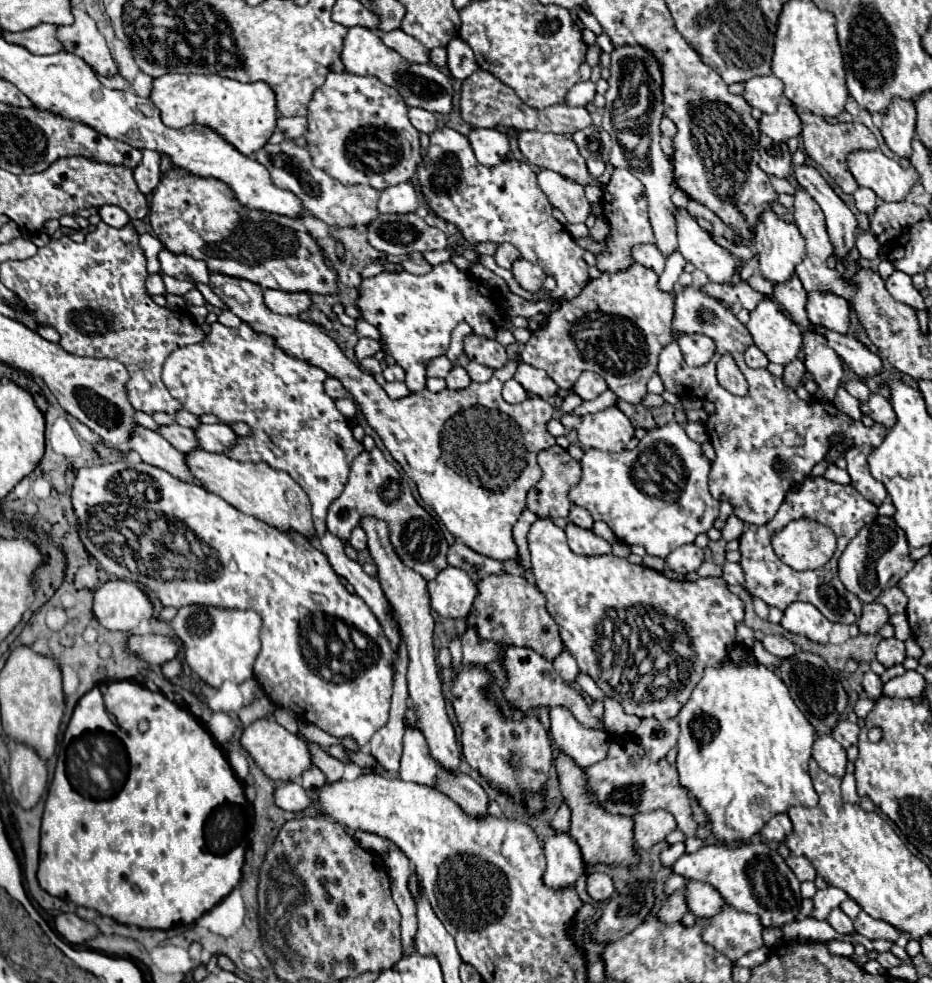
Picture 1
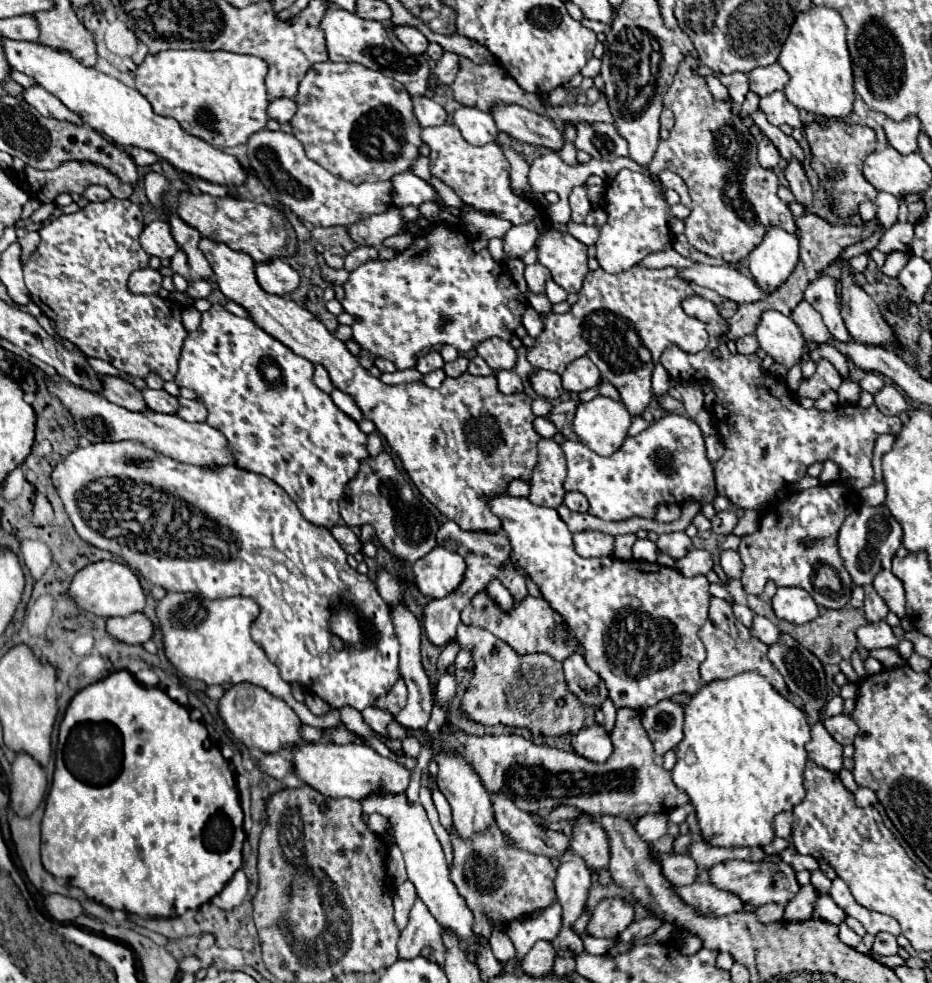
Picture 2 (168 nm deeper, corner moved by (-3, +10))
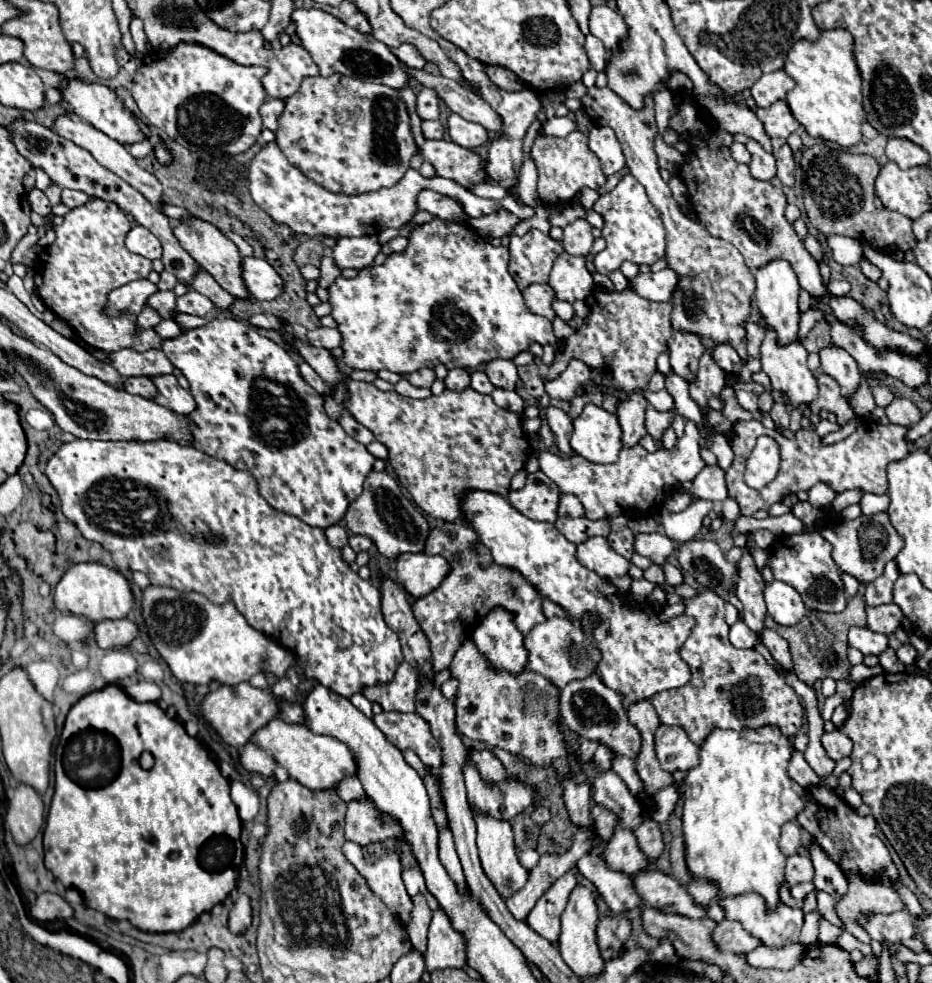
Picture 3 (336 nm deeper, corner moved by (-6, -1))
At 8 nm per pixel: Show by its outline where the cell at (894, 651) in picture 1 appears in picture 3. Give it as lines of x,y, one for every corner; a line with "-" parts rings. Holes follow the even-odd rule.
852,627
848,631
848,643
864,655
880,655
888,647
888,637
874,633
868,627

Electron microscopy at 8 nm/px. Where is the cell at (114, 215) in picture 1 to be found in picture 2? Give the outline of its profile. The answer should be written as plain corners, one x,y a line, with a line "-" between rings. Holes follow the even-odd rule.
89,186
83,196
85,196
87,200
91,200
91,202
105,202
105,200
113,198
111,192
109,192
105,186

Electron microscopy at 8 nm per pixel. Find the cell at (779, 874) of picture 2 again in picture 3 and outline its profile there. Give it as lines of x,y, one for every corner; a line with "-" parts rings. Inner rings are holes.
756,893
720,899
720,905
722,905
726,917
740,921
740,923
744,925
744,929
760,941
760,945
780,949
780,947
784,947
786,944
799,942
799,935
804,924
805,915
801,908
786,907
784,903
780,903
774,913
766,913
766,909
764,909
764,899
762,899
760,895
756,895

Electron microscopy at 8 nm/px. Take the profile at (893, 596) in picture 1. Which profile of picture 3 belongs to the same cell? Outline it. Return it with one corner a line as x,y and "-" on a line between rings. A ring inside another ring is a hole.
888,561
884,567
882,577
874,579
872,583
866,585
864,591
864,601
866,605
882,605
882,603
892,603
892,591
894,591
894,581
898,579
898,567
894,561

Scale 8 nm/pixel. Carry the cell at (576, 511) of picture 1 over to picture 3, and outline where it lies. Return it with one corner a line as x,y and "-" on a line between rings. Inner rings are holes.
560,495
560,503
558,503
558,515
568,515
568,517
582,517
584,515
584,507
580,503
580,499
576,499
576,495

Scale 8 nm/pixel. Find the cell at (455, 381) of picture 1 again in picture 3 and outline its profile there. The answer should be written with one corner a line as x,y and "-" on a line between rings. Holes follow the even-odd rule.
452,369
452,371
448,371
444,383
452,391
462,391
470,385
470,373
466,369

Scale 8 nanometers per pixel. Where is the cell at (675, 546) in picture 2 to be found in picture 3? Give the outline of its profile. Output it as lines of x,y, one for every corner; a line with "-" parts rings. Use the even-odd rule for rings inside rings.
636,533
634,535
634,551
652,559
656,565
662,565
666,557
674,551
674,543
660,533

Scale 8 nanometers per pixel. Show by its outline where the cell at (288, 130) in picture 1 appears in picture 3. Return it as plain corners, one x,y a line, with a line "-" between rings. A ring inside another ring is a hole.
268,97
262,107
260,107
260,117
262,117
262,125
270,131
276,131
278,129
278,117
284,109
284,101
282,99
272,99

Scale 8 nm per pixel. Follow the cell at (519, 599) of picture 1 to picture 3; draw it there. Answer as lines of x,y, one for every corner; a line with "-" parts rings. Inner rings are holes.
552,617
546,623
536,625
526,635
524,645
530,651
528,667
534,673
542,673
544,677
548,677
558,689
566,687
570,681
586,679
588,675
594,675
600,665
600,651
594,639
580,625
574,625
572,621
562,617

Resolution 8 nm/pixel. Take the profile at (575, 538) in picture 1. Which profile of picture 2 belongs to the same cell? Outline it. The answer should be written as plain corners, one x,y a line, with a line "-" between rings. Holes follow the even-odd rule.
583,530
573,534
575,550
579,556
611,556
613,554
613,536
595,530

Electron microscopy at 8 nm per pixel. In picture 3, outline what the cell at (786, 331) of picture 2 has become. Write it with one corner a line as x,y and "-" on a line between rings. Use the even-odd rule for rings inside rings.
766,331
766,337
762,341
760,347
760,361
762,361
762,371
770,377
772,389
784,393
788,399
786,403
790,405
790,409
796,409
798,405
810,405
816,395
818,395
818,385
816,385
816,377
814,373
808,369
806,365
806,349
802,347
800,341
792,343
792,345
778,345
776,341
776,333
774,331

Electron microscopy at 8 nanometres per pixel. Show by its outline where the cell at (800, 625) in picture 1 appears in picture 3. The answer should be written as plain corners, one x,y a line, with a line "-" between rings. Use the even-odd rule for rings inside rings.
774,579
772,583
766,583
764,601
766,601
768,613
780,625
796,625
806,613
806,607
798,591
778,579

